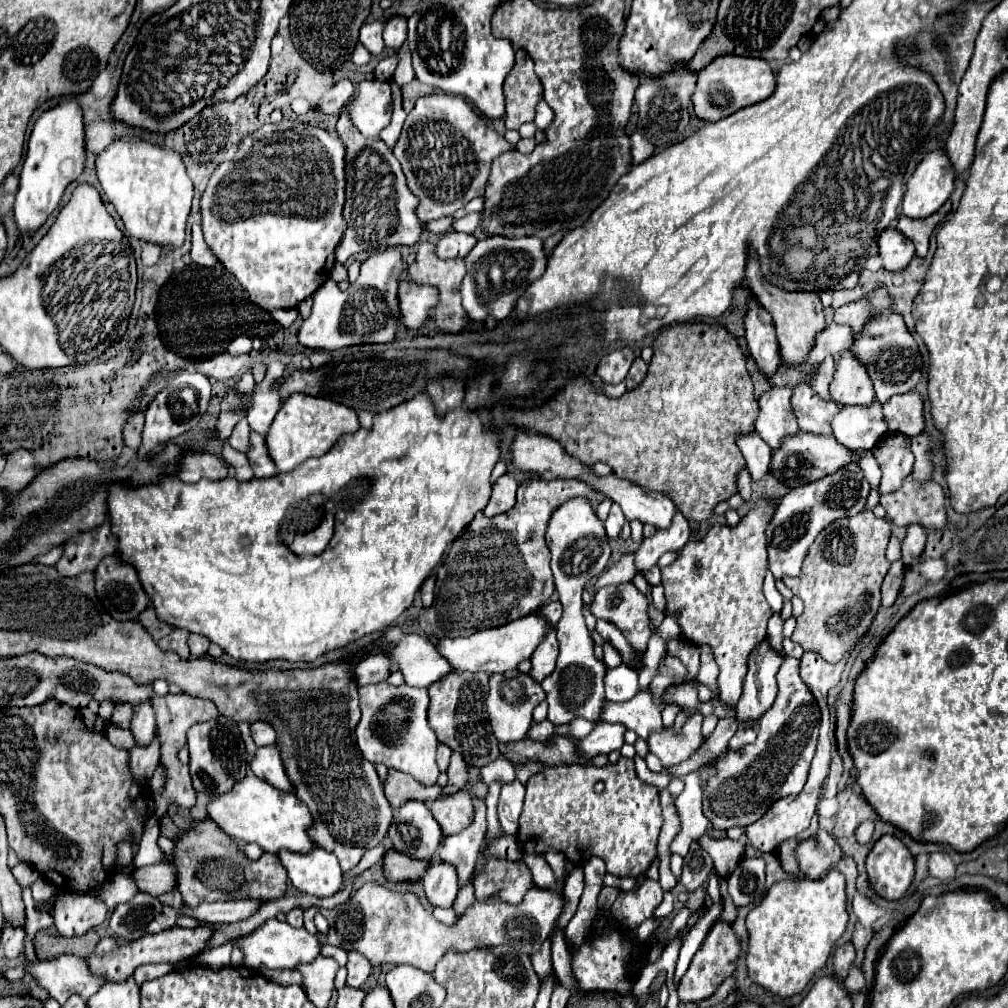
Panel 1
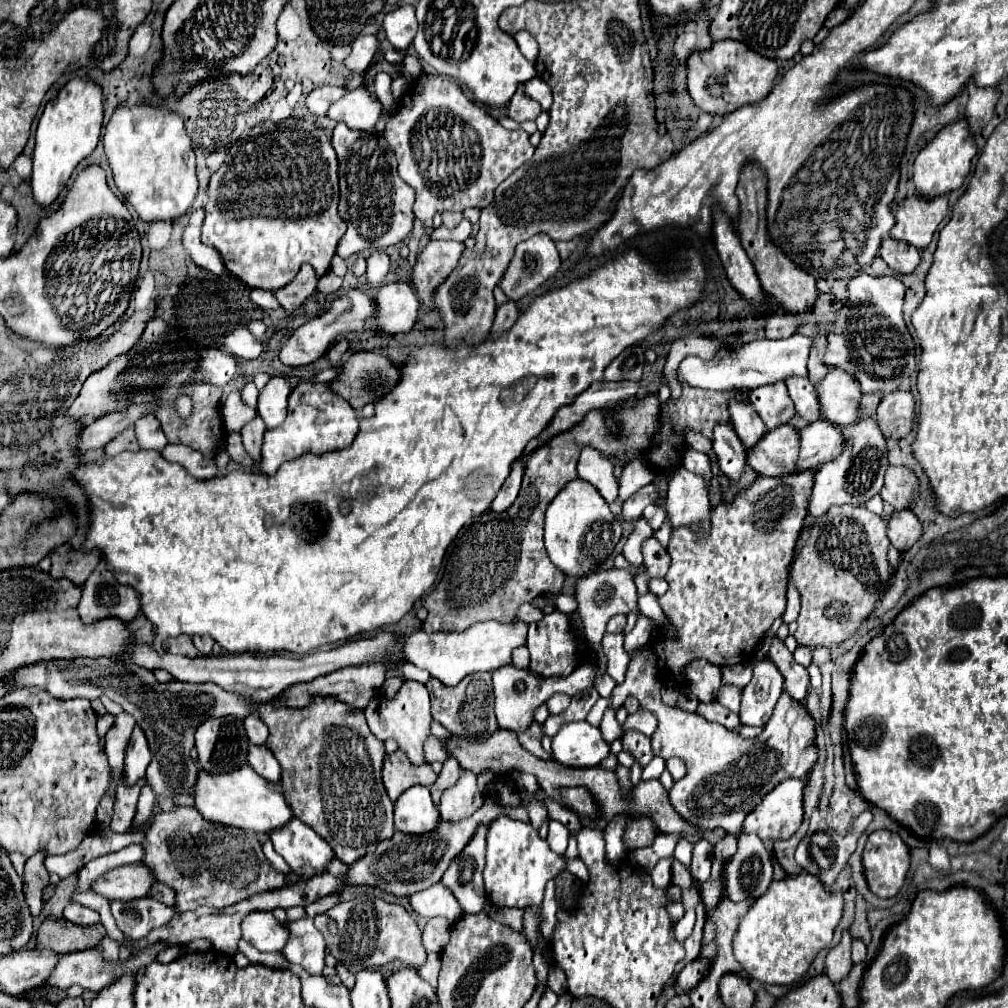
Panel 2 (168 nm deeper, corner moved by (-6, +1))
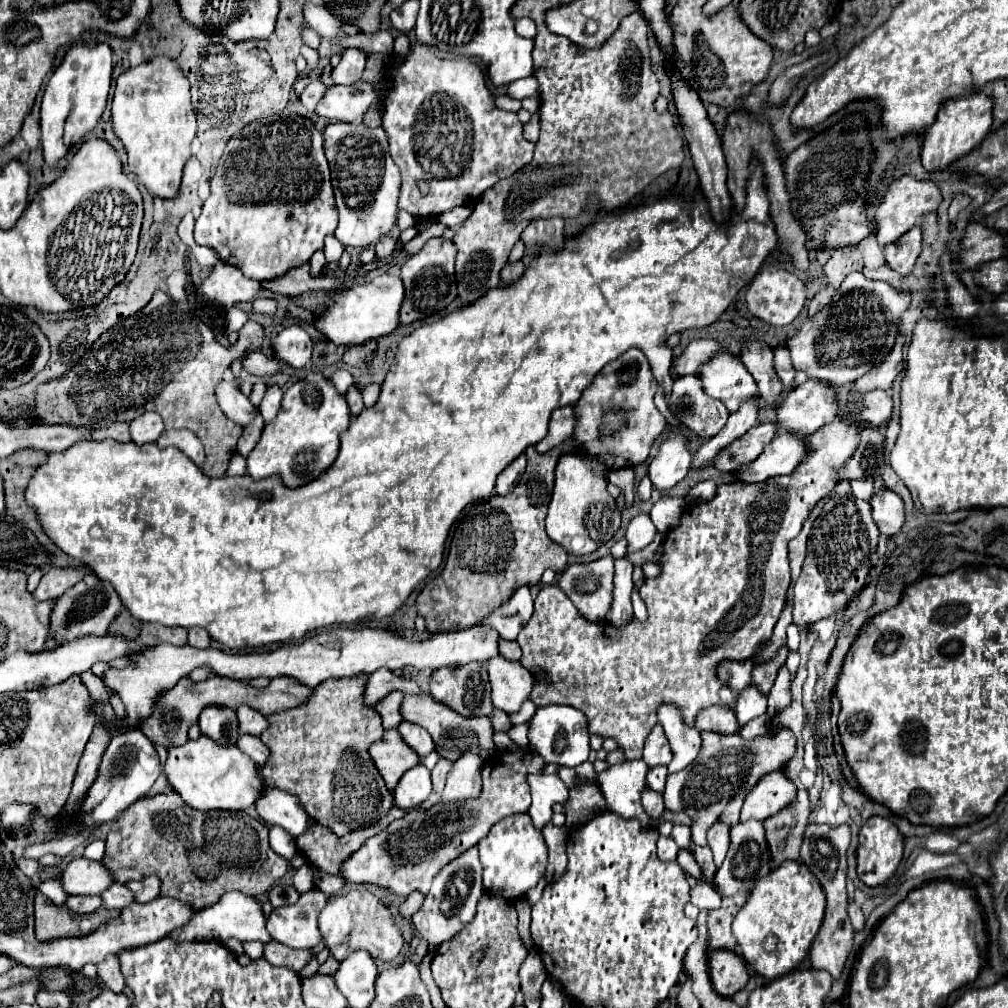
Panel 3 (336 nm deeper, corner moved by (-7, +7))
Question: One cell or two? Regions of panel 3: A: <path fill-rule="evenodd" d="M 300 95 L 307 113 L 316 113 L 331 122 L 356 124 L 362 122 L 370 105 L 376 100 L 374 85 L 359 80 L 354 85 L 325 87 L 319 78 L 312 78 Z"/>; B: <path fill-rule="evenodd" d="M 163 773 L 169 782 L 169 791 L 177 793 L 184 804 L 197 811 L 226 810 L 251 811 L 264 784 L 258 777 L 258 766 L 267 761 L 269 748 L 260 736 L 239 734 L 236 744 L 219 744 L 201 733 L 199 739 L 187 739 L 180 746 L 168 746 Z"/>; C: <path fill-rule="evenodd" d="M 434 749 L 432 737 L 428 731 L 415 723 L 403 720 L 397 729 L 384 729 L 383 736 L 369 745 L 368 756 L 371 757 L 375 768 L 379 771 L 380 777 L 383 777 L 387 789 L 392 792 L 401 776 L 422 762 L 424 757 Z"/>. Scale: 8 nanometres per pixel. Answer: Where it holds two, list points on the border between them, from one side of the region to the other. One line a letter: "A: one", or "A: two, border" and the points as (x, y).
A: two, border (327, 88), (314, 106), (313, 112)
B: two, border (236, 743), (246, 754), (257, 766)
C: two, border (397, 729), (400, 737), (422, 760)

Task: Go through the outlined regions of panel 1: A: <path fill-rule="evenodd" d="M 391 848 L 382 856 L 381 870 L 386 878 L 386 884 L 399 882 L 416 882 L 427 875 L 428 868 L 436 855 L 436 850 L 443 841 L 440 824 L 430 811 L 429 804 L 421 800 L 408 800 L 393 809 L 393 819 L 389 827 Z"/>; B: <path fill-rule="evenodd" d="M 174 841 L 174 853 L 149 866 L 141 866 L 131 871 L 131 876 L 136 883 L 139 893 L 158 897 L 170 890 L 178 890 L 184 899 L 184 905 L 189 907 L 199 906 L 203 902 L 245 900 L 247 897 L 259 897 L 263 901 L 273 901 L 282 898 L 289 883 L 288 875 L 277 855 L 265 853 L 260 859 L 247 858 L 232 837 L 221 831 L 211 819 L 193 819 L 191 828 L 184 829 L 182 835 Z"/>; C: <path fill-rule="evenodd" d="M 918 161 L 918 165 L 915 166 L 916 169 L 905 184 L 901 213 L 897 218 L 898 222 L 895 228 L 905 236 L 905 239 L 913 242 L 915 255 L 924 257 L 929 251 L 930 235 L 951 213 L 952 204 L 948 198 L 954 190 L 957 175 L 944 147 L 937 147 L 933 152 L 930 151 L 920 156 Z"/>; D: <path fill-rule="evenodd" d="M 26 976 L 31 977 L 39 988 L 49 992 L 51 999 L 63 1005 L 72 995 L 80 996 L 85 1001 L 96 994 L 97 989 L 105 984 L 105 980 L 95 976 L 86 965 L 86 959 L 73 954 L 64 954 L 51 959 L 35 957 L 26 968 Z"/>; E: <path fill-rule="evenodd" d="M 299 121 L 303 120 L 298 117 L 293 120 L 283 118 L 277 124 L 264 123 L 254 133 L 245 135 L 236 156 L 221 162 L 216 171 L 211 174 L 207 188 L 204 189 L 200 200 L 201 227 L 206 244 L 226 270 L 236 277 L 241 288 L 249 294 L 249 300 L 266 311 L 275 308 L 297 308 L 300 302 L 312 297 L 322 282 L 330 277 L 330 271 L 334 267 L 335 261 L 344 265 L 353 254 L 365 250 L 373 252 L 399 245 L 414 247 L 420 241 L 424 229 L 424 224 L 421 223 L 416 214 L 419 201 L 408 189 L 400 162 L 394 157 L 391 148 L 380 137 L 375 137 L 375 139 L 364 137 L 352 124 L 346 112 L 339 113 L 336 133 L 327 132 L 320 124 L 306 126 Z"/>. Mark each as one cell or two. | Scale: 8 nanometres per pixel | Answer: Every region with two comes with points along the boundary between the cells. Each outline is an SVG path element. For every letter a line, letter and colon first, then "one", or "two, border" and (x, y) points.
A: two, border (391, 847), (413, 858), (429, 858), (431, 860)
B: two, border (165, 861), (175, 871), (176, 888)
C: two, border (948, 200), (926, 217), (913, 218), (900, 214)
D: one
E: two, border (335, 133), (345, 148), (342, 216), (346, 224), (335, 245), (335, 260)

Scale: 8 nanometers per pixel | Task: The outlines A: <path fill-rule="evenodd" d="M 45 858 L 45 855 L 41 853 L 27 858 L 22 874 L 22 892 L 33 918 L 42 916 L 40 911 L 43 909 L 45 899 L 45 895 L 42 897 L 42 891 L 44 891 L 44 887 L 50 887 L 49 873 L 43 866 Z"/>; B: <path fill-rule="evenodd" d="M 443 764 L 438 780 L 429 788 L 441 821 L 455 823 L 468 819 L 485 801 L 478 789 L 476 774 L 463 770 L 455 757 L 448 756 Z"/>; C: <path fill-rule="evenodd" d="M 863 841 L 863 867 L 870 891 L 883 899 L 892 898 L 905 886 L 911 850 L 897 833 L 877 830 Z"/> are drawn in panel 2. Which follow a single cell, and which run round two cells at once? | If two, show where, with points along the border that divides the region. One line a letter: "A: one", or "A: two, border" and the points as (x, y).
A: one
B: two, border (463, 770), (455, 783), (441, 794), (438, 805)
C: one

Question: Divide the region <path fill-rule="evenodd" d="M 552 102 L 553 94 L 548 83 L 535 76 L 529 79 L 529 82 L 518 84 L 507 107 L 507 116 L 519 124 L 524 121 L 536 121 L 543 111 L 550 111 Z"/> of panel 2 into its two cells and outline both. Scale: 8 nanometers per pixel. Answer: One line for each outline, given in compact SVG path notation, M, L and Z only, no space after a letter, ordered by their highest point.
M535 76L529 79L529 82L526 82L525 92L527 92L530 98L540 103L543 111L550 111L553 102L553 94L551 93L548 83L542 81L540 77Z
M526 82L518 84L512 100L507 107L507 116L519 124L524 123L524 121L536 121L538 115L543 112L540 103L530 98L527 92L525 92L525 88Z

